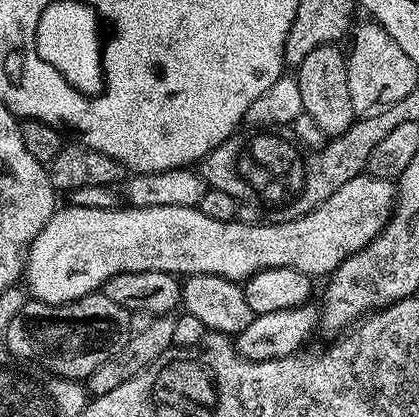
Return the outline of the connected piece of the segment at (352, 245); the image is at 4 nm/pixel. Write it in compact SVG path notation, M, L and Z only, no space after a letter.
M363 174L344 182L344 186L340 186L332 198L323 204L317 204L308 214L274 222L278 224L242 224L237 219L216 222L216 218L206 217L198 207L119 206L108 210L59 207L24 253L24 284L26 280L25 287L35 301L43 304L67 304L99 291L108 282L108 278L129 272L172 272L182 278L196 274L216 274L235 282L245 282L260 270L291 268L300 270L311 278L325 277L334 272L340 262L356 254L382 232L390 218L395 195L396 188L391 181Z

